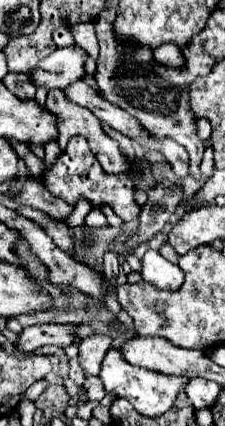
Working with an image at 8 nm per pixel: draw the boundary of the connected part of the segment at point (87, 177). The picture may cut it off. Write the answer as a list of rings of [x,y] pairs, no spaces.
[[[72,136],[66,150],[42,174],[42,184],[52,196],[66,200],[70,206],[76,206],[80,198],[86,198],[92,204],[92,208],[100,210],[102,206],[110,206],[126,222],[138,218],[140,214],[140,206],[134,200],[133,182],[125,174],[106,173],[100,166],[100,162],[96,160],[96,156],[92,156],[92,150],[88,148],[88,142],[84,140],[84,136]]]

